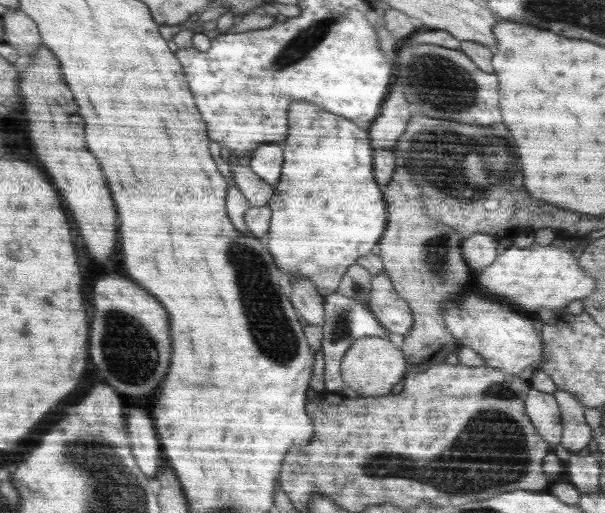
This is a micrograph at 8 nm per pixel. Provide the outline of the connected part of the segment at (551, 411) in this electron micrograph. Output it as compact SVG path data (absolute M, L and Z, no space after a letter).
M532 388L526 399L526 411L531 424L538 430L540 437L548 440L554 449L563 438L560 408L553 394L545 394Z

